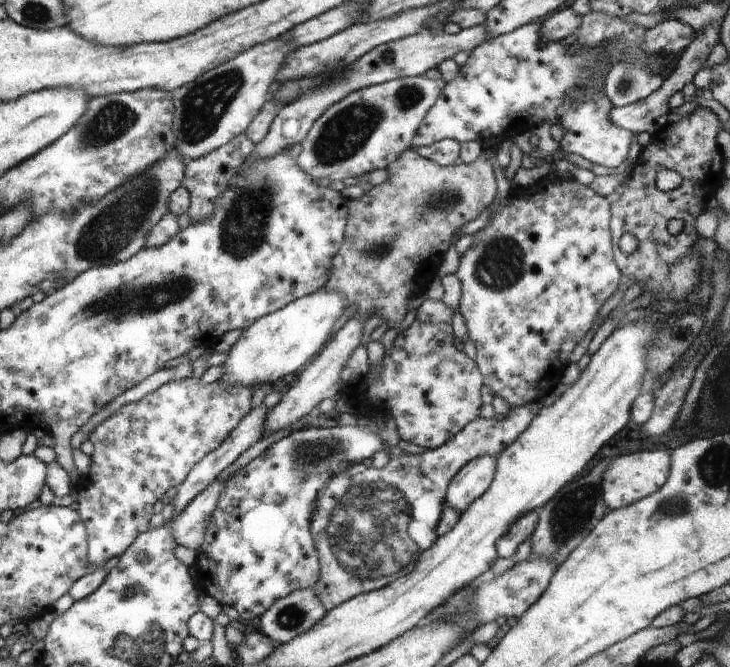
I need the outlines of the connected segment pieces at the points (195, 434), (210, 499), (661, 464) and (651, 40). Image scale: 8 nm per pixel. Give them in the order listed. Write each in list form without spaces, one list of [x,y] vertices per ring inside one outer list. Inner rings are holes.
[[[186,377],[185,380],[180,380],[180,382],[170,381],[163,384],[160,388],[154,390],[154,392],[146,394],[141,400],[118,408],[112,416],[95,426],[88,436],[88,440],[94,445],[94,452],[92,452],[91,457],[93,466],[90,467],[88,472],[91,484],[88,484],[88,487],[79,491],[77,509],[77,512],[81,514],[81,518],[89,530],[89,561],[92,568],[103,568],[110,558],[118,558],[120,555],[124,555],[128,548],[132,546],[134,540],[137,539],[137,536],[140,535],[141,532],[148,530],[148,522],[150,522],[150,518],[152,518],[152,506],[166,494],[170,487],[180,486],[186,476],[188,476],[188,472],[190,472],[206,454],[218,448],[218,446],[226,440],[226,437],[230,436],[230,432],[232,432],[242,418],[252,410],[252,404],[250,402],[253,391],[253,388],[230,388],[230,390],[228,390],[228,388],[224,388],[222,384],[220,384],[219,380],[202,385],[200,384],[200,379]]]
[[[214,481],[172,519],[172,534],[176,544],[197,552],[204,542],[210,516],[227,481]]]
[[[640,451],[614,457],[602,472],[602,500],[612,510],[626,507],[652,492],[668,480],[671,458],[666,451]]]
[[[664,19],[653,28],[647,29],[642,50],[647,54],[680,54],[688,48],[695,34],[693,28],[678,19]]]

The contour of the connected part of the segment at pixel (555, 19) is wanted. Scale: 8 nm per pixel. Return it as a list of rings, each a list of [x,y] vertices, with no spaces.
[[[571,6],[562,7],[559,11],[549,15],[548,19],[542,23],[544,42],[558,42],[574,34],[580,28],[582,16],[584,14],[577,13]]]

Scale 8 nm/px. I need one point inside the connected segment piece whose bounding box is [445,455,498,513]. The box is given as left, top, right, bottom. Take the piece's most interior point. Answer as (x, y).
(471, 481)

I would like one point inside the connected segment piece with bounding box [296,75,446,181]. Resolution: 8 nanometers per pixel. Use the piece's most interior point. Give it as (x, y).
(365, 131)

